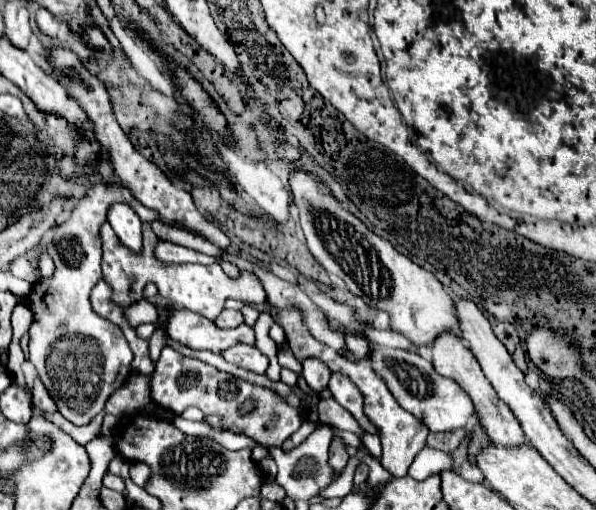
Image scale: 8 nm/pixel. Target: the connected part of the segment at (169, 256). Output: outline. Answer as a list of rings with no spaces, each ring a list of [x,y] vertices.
[[[159,240],[153,252],[155,252],[155,258],[159,262],[165,262],[165,264],[187,264],[187,262],[193,262],[193,264],[195,262],[197,264],[213,264],[213,262],[217,262],[217,258],[213,258],[213,256],[195,252],[191,248],[185,248],[185,246],[167,242],[167,240]]]

